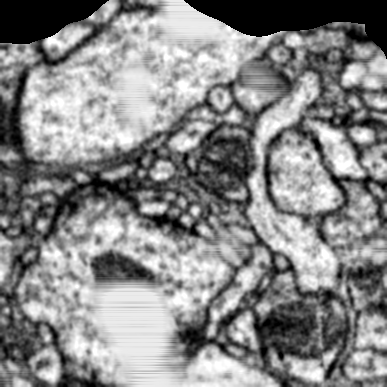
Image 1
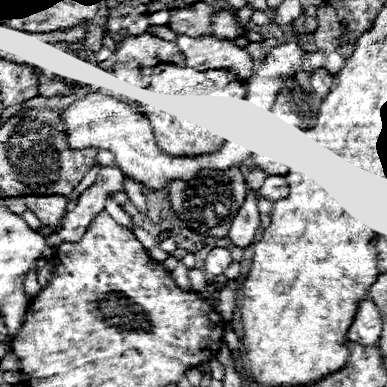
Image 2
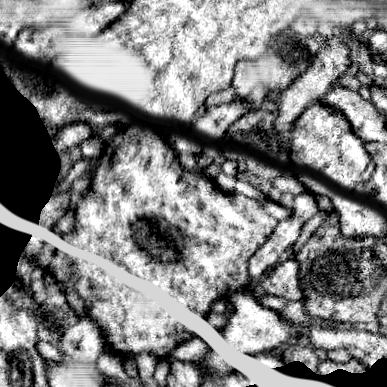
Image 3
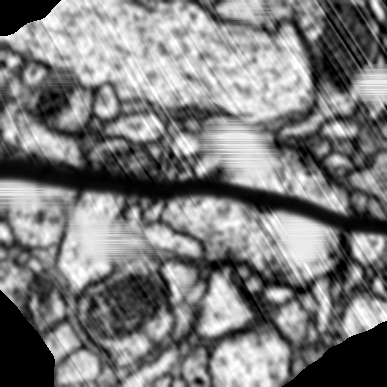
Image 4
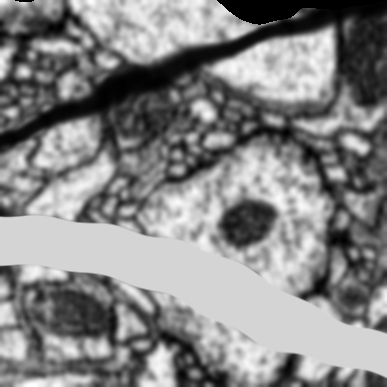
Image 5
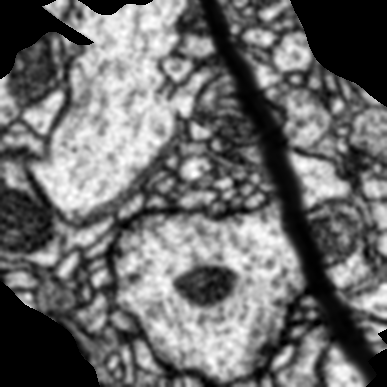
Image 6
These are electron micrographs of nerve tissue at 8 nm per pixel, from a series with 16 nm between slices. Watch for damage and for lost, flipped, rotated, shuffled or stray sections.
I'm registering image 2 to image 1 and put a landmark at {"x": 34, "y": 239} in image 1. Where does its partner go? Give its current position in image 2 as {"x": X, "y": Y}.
{"x": 184, "y": 386}

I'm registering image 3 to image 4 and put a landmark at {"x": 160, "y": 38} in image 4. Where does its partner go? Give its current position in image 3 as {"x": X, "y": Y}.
{"x": 187, "y": 9}

